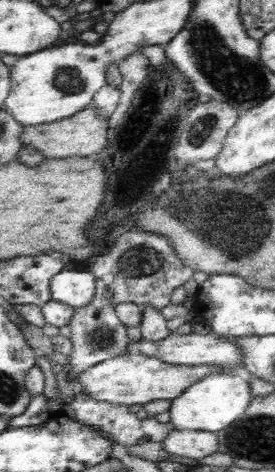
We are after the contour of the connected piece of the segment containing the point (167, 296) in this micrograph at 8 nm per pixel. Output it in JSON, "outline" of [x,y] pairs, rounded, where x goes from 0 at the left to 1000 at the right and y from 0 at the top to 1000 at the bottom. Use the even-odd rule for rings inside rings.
{"outline":[[[484,483],[451,492],[389,538],[360,542],[331,559],[327,574],[349,589],[349,621],[316,648],[265,657],[265,674],[251,682],[265,737],[247,756],[255,769],[244,792],[255,786],[316,784],[382,761],[447,752],[455,742],[465,742],[476,722],[462,710],[465,691],[425,672],[425,646],[447,642],[484,642],[509,650],[545,646],[545,653],[585,659],[596,648],[622,642],[636,612],[695,591],[705,578],[702,570],[651,551],[644,536],[596,502],[502,492]]]}

